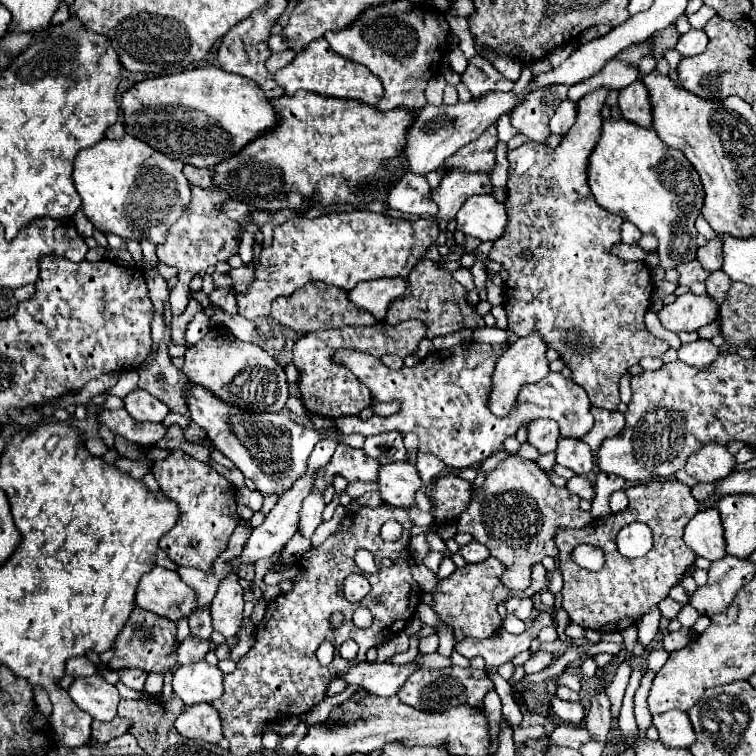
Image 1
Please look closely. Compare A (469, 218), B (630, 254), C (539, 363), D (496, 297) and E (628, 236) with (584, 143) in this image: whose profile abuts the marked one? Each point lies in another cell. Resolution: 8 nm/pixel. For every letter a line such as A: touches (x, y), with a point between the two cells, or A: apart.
A: touches (507, 223)
B: touches (621, 257)
C: touches (533, 333)
D: touches (504, 295)
E: touches (620, 231)

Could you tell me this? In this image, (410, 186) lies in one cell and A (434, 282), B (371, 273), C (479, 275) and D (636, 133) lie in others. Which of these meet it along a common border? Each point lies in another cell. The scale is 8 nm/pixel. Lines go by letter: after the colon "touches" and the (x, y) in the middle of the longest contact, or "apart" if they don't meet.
A: apart
B: touches (427, 216)
C: apart
D: apart

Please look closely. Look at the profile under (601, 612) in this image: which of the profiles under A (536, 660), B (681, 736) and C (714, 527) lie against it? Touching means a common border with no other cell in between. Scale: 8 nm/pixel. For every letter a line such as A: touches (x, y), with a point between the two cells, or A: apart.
A: apart
B: apart
C: touches (683, 533)

